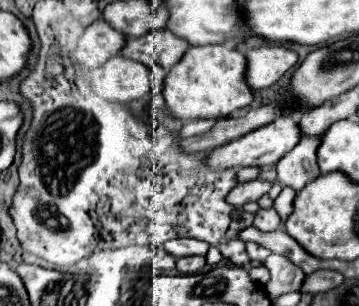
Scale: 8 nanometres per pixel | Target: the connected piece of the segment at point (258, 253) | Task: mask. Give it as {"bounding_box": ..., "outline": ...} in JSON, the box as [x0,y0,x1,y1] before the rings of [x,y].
{"bounding_box":[246,243,270,263],"outline":[[[246,243],[246,251],[248,251],[250,261],[260,261],[260,263],[270,255],[268,249],[264,249],[264,247],[256,247],[256,243]]]}

